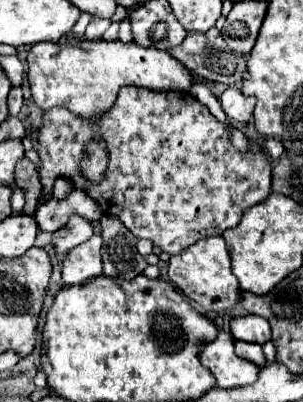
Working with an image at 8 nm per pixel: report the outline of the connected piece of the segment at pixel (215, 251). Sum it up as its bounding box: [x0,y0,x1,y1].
[169,237,241,313]

